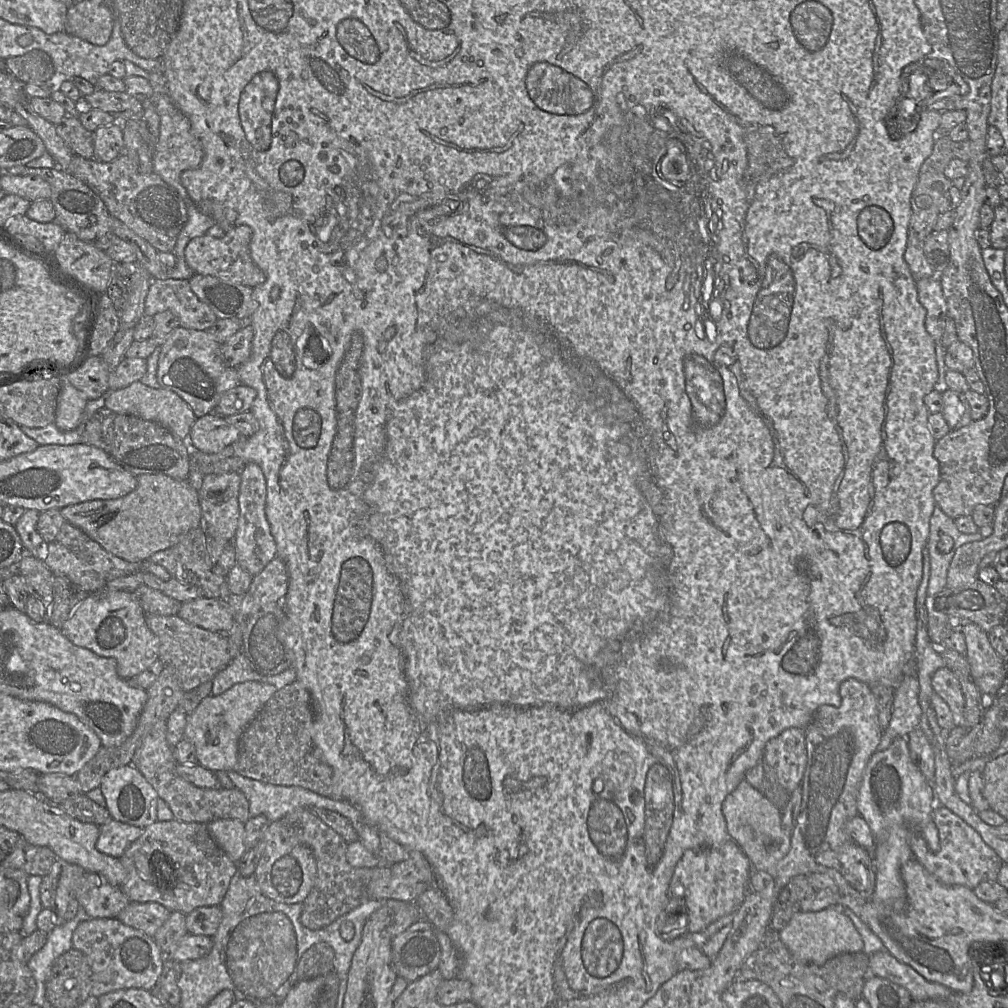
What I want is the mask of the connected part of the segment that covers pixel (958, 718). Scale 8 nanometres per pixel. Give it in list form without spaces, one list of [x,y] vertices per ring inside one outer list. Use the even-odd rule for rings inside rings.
[[[944,666],[934,673],[931,683],[934,693],[948,704],[955,725],[963,725],[965,698],[958,677]]]

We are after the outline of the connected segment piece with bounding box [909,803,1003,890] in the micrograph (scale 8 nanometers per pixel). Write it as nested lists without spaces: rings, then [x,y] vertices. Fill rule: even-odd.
[[[936,803],[933,821],[938,828],[940,848],[937,852],[929,849],[927,842],[917,829],[909,834],[909,843],[914,858],[936,879],[950,886],[965,886],[972,890],[981,882],[998,879],[1003,864],[996,852],[982,839],[980,834],[950,809]]]

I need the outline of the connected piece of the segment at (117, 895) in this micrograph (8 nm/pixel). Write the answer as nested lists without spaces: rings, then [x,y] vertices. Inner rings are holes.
[[[86,872],[77,891],[77,900],[91,918],[117,918],[130,903],[121,887],[110,884],[98,873]]]

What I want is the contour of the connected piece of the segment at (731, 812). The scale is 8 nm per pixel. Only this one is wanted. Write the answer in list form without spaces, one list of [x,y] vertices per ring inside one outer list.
[[[744,779],[727,795],[722,812],[730,838],[749,858],[752,868],[775,877],[779,861],[791,847],[791,833],[783,827],[782,811]]]

